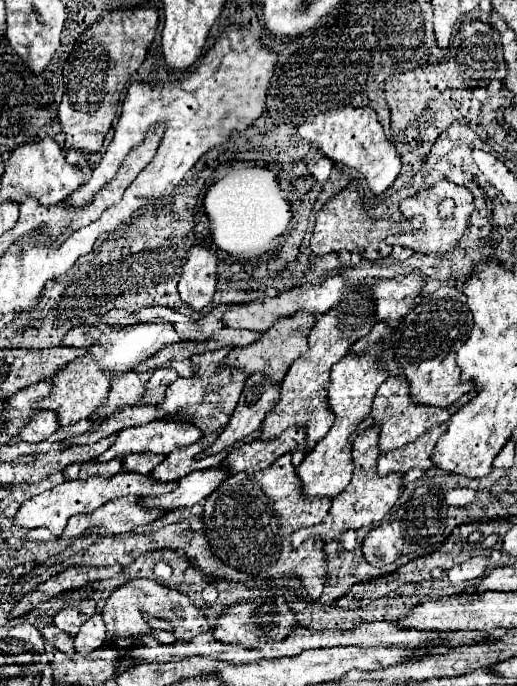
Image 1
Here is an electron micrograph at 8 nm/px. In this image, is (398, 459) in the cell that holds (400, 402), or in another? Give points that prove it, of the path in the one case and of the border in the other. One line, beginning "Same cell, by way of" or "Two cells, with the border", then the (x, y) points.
Two cells, with the border (381, 453), (389, 453), (394, 449), (405, 447), (408, 443), (416, 441), (418, 437), (424, 435), (427, 431)

